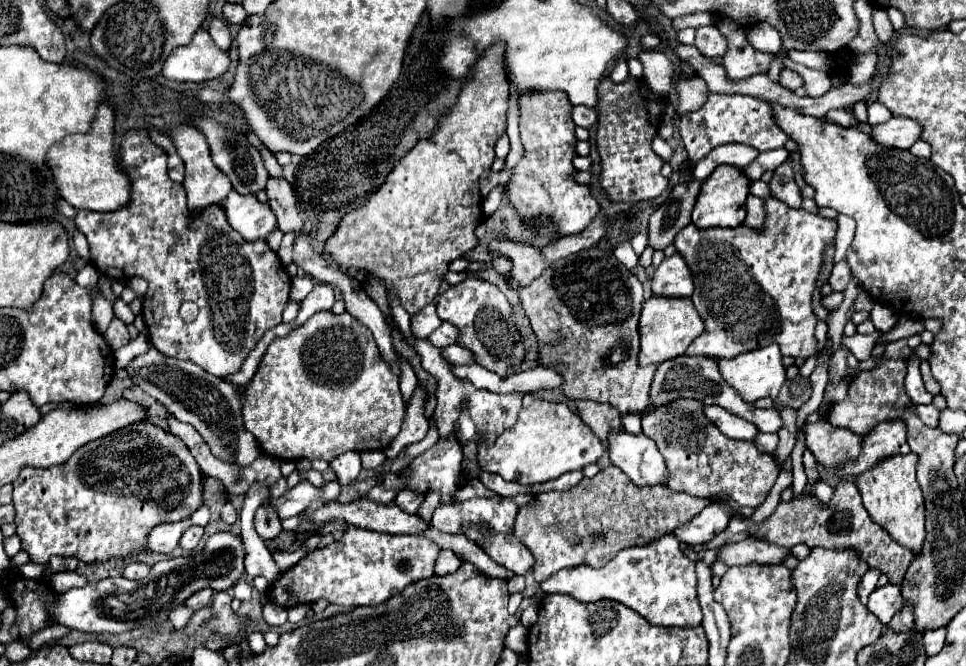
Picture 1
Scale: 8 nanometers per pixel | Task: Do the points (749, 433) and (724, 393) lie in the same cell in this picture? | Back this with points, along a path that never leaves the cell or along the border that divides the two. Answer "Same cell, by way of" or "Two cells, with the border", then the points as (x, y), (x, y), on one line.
Two cells, with the border (704, 406), (718, 405), (723, 407), (729, 413), (738, 415), (741, 419), (746, 419), (753, 423), (753, 425), (756, 425), (760, 432)

